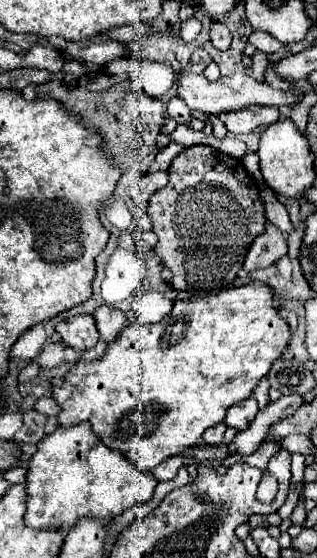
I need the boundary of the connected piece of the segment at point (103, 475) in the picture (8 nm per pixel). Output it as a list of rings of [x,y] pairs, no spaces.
[[[89,422],[67,428],[59,426],[39,442],[39,450],[29,460],[25,524],[31,528],[59,528],[67,532],[81,516],[115,518],[133,506],[149,502],[157,484],[153,474],[137,470],[129,458],[103,446]]]

